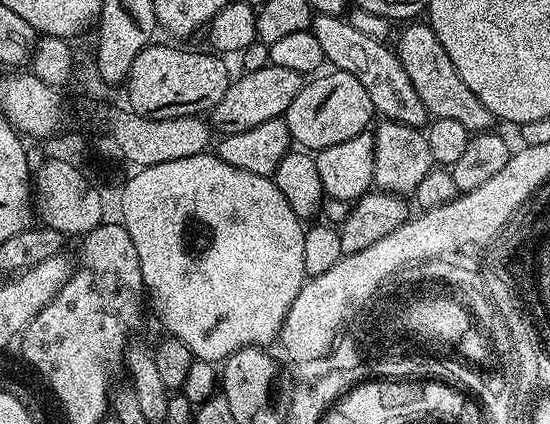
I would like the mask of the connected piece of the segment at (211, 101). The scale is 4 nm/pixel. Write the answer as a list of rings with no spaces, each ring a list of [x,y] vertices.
[[[153,43],[145,47],[134,59],[128,72],[127,108],[143,117],[170,119],[204,115],[226,95],[230,84],[228,65],[223,56],[215,52],[195,53],[192,49],[175,49],[172,45]]]

